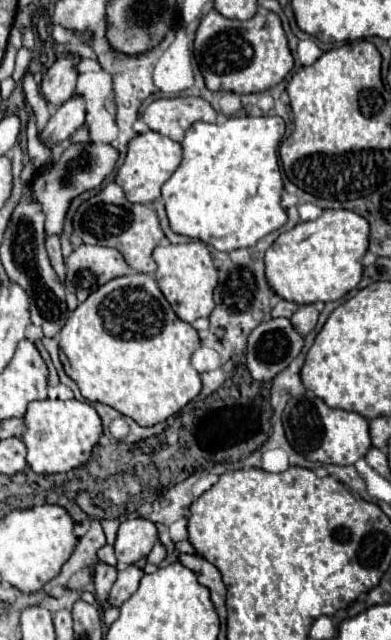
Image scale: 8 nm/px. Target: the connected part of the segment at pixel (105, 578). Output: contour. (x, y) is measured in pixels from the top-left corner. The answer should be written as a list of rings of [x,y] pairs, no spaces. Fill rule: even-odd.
[[[99,562],[95,566],[95,576],[93,576],[93,582],[95,582],[95,594],[99,598],[99,604],[103,610],[111,608],[107,598],[109,598],[109,592],[111,592],[111,586],[115,584],[115,578],[117,578],[117,568],[113,566],[107,566],[105,562]]]

